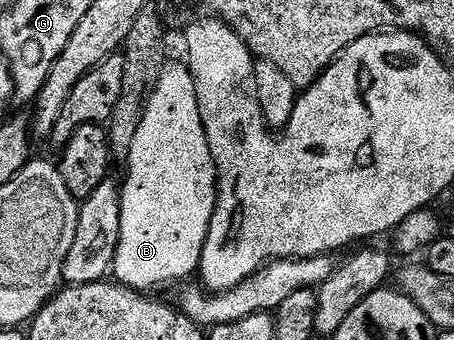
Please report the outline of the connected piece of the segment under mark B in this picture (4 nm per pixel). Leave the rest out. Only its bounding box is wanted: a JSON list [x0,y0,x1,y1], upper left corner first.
[112,64,218,291]

